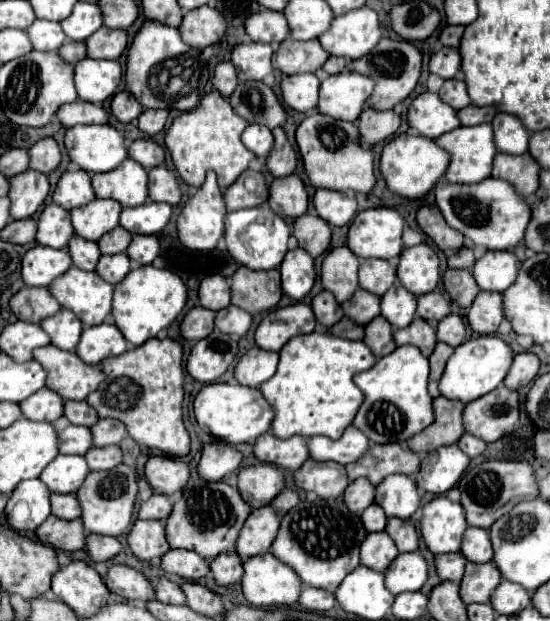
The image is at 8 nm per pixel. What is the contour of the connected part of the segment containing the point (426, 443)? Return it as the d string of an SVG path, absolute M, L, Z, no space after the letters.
M446 397L434 399L434 415L436 415L434 423L428 425L418 435L414 435L408 441L408 447L418 455L426 455L430 451L436 451L436 447L456 443L464 435L462 413L464 413L462 401Z

